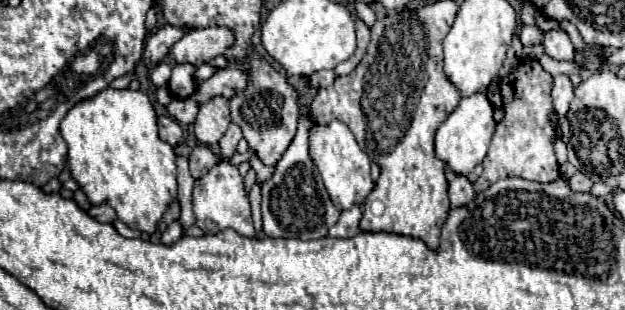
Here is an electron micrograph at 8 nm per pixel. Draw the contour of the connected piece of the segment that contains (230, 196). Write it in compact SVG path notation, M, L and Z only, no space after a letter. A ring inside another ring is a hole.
M230 124L226 134L218 142L220 144L220 162L204 178L194 182L194 200L192 202L194 202L196 226L202 228L206 234L214 232L214 230L222 230L222 228L232 228L240 236L246 236L246 238L254 238L258 234L254 228L254 222L252 222L250 200L248 200L248 192L244 186L244 178L238 172L238 168L230 164L232 156L236 154L238 140L242 140L242 132L236 124ZM208 222L214 224L214 230L208 228Z

